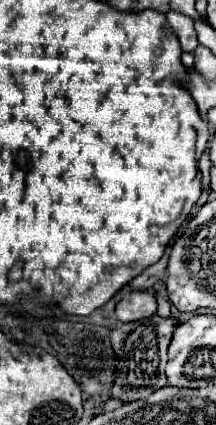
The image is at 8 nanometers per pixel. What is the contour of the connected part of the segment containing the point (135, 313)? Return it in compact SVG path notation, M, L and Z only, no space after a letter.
M128 291L116 305L116 317L120 321L138 321L154 315L158 309L156 297L150 291Z

